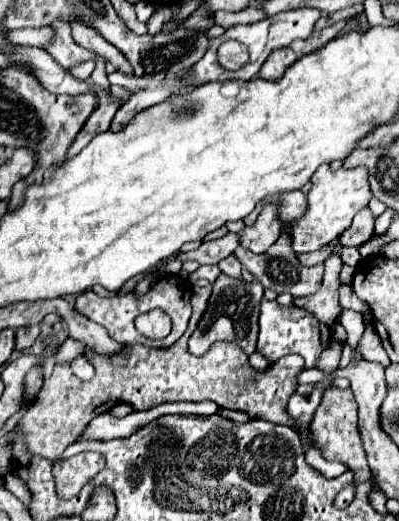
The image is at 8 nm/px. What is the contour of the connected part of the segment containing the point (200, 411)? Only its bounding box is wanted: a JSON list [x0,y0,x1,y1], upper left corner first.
[77,401,219,441]

